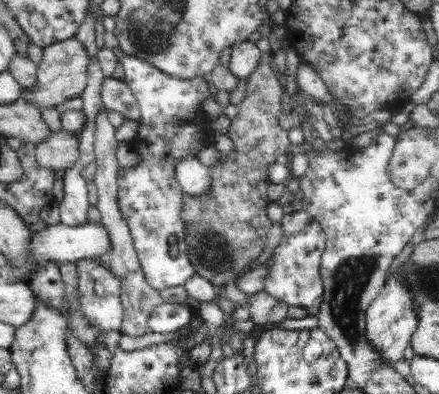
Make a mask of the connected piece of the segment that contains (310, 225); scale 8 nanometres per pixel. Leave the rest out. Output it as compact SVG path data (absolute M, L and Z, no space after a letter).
M295 210L282 217L283 235L266 261L266 278L263 289L274 300L290 306L302 306L307 314L316 317L323 299L324 287L320 274L320 258L325 248L326 237L317 221L306 210Z

